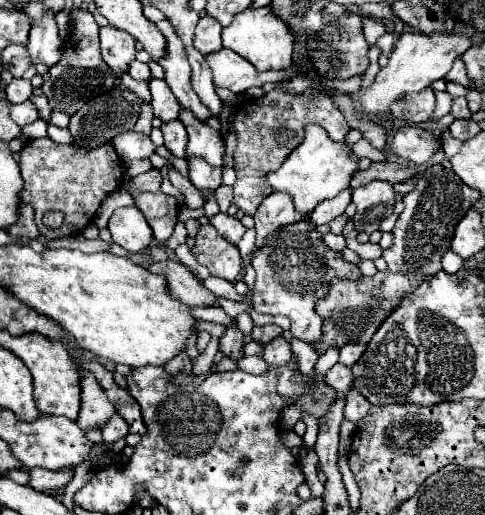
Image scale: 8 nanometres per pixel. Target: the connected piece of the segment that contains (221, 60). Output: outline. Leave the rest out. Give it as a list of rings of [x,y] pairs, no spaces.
[[[221,48],[219,52],[207,54],[205,62],[209,64],[213,72],[213,82],[219,88],[227,88],[235,94],[245,92],[251,86],[263,86],[265,82],[279,82],[279,80],[289,80],[297,68],[281,70],[281,72],[257,72],[253,64],[249,64],[243,56],[235,54],[233,50]]]

